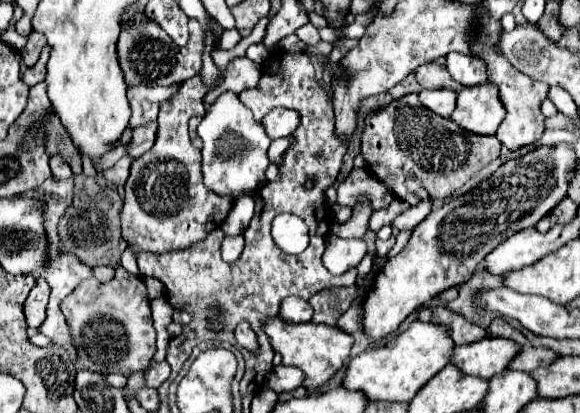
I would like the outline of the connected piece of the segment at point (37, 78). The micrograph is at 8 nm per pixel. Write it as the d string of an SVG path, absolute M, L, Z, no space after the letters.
M45 46L45 48L43 48L43 52L41 52L41 56L39 56L39 60L37 60L37 64L35 64L33 68L27 68L27 70L23 72L23 82L25 82L27 86L33 86L33 84L37 84L37 82L43 82L43 80L45 80L49 54L51 54L51 46Z

